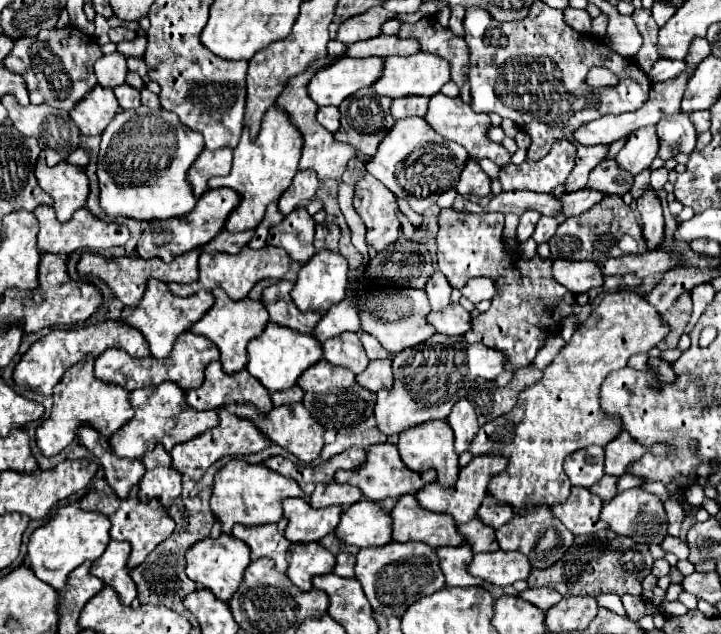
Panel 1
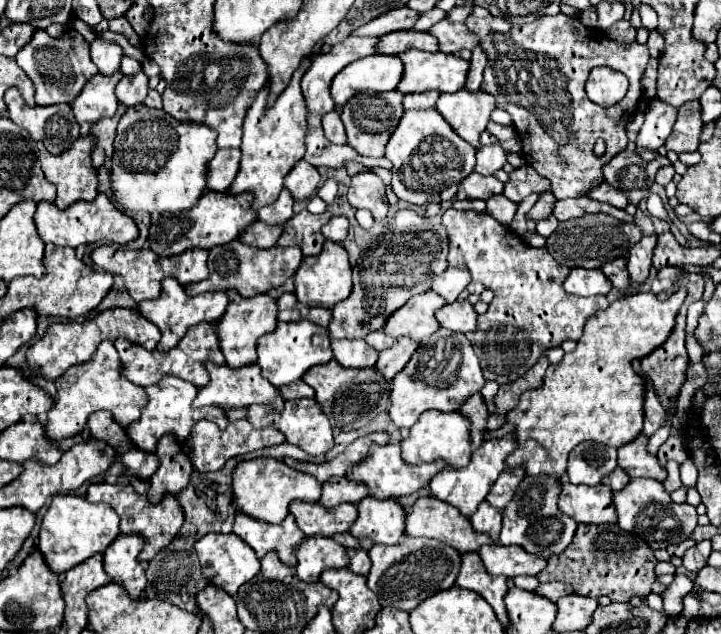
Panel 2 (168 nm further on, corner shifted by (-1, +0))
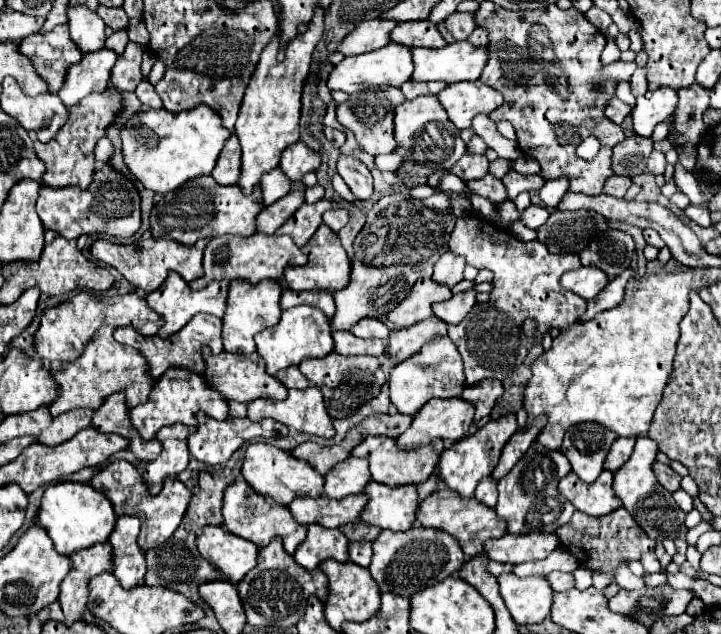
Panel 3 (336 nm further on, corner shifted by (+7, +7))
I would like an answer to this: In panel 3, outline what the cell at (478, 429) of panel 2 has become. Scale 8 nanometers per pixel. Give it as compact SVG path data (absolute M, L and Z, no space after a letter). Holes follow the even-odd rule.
M490 378L483 379L474 385L468 385L462 393L462 399L472 403L475 407L474 420L490 415L496 399L502 395L502 383L500 380Z

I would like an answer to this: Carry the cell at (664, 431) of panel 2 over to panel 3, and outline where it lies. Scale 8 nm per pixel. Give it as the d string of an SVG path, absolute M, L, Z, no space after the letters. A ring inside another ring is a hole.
M638 437L634 446L632 457L614 473L614 493L622 501L622 507L638 521L638 525L644 529L648 537L654 541L664 541L664 539L686 539L686 525L684 517L686 513L674 503L670 491L662 489L658 485L654 473L652 473L652 463L656 459L656 451L659 446L650 437Z

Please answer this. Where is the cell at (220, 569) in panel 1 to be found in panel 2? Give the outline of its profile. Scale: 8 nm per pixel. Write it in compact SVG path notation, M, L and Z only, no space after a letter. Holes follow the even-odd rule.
M210 532L206 536L202 536L196 544L196 552L202 564L202 572L206 572L206 578L210 578L210 582L222 590L226 590L230 596L236 596L238 588L246 582L250 582L258 572L260 572L260 560L254 554L254 550L238 536L230 534L218 534L218 532Z

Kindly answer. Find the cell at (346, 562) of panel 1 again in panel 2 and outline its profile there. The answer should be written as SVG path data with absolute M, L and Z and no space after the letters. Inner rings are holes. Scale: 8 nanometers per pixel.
M348 548L348 556L350 556L350 570L354 570L354 574L362 574L366 576L370 572L370 558L368 558L368 552L362 550L362 548Z

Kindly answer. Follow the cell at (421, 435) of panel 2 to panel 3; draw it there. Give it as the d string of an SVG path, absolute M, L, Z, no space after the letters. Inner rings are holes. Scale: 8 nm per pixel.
M460 397L430 399L414 415L410 429L396 439L396 445L398 449L418 449L436 439L456 443L466 437L472 423L474 407L468 401Z

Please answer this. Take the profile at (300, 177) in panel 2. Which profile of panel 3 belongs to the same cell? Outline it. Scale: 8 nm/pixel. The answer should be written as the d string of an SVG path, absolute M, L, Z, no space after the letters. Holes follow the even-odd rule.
M304 143L290 145L280 159L280 169L290 177L290 181L302 181L306 173L312 173L320 167L320 155L308 149Z

